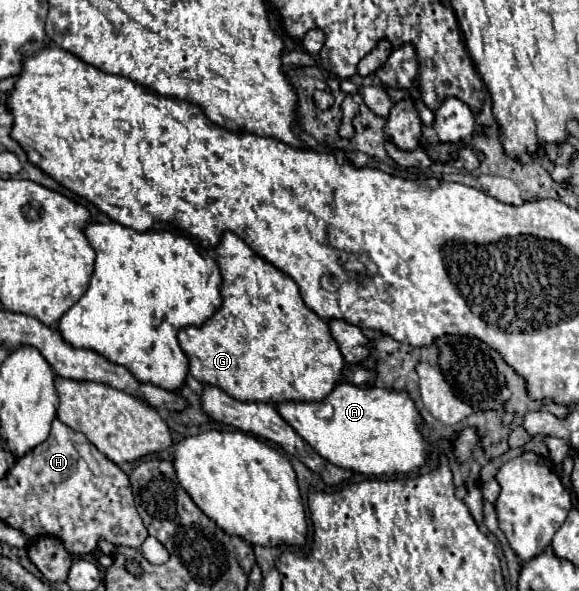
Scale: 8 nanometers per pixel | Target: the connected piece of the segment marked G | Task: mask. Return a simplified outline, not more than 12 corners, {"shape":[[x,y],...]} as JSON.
{"shape":[[225,232],[189,372],[249,402],[323,400],[343,356],[297,284]]}

